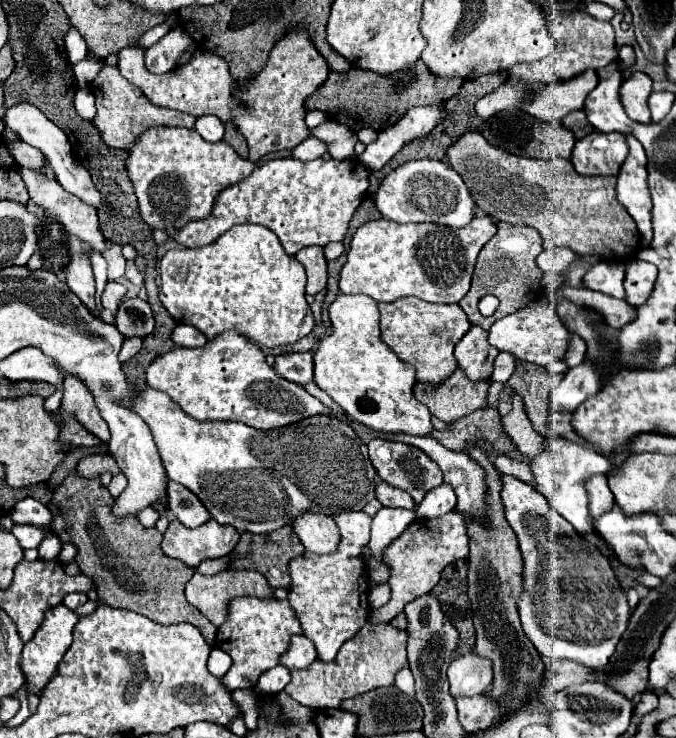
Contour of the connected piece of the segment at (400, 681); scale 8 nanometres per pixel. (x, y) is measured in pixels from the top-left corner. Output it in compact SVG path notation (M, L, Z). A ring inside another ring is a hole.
M401 668L397 674L395 674L395 686L401 690L401 692L411 692L413 690L413 676L409 672L409 668Z

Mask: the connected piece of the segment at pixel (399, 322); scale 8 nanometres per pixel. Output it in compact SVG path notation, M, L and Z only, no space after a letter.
M401 298L391 304L379 304L381 312L381 338L397 354L399 360L415 366L415 378L421 382L439 384L447 380L457 360L453 356L455 344L469 332L469 320L459 304L431 304L417 298Z

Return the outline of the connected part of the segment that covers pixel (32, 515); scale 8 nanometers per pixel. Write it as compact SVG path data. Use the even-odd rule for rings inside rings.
M25 498L15 504L13 508L15 524L35 524L35 526L49 526L49 510L35 498Z

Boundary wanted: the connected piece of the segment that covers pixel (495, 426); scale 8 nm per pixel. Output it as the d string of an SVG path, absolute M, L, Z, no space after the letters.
M493 408L477 410L469 416L463 416L461 420L451 422L447 430L433 430L431 436L439 440L445 448L455 452L461 452L469 442L479 440L491 442L497 454L513 450L513 442L505 440L505 434L501 432L501 416Z

